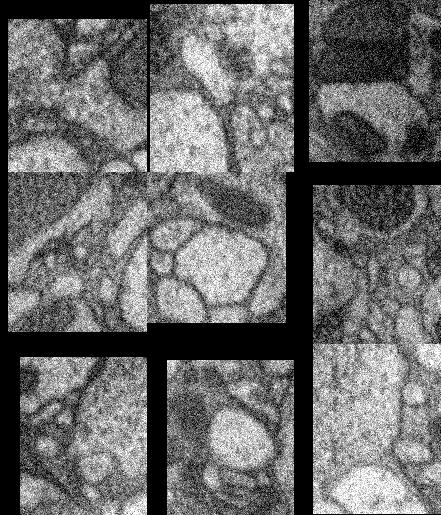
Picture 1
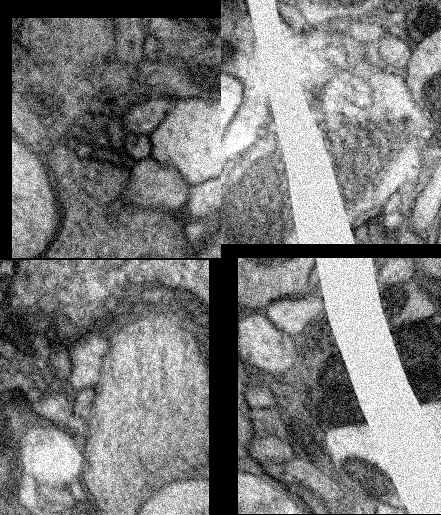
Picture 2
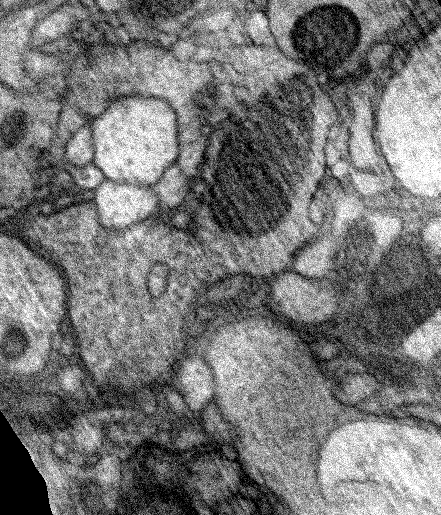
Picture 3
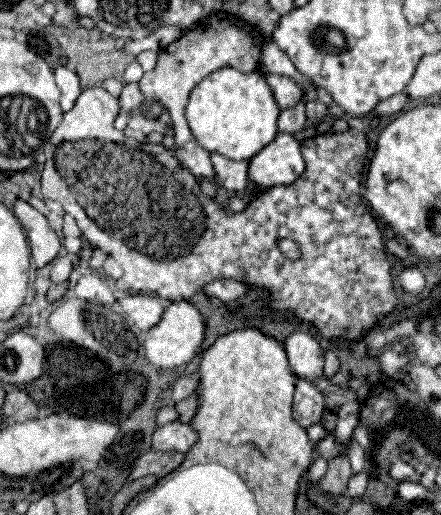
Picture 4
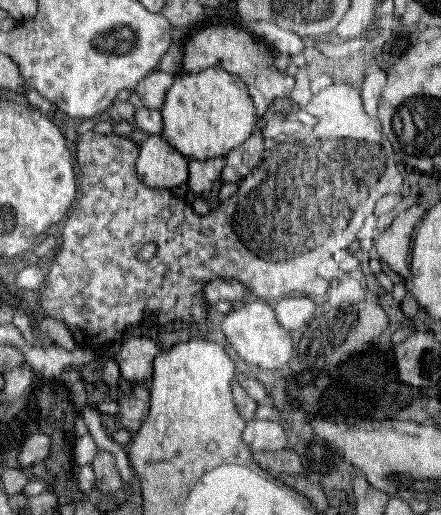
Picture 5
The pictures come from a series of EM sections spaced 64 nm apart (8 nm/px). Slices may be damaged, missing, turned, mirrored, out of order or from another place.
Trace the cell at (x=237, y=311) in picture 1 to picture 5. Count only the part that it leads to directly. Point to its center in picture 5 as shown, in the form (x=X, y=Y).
(x=204, y=175)

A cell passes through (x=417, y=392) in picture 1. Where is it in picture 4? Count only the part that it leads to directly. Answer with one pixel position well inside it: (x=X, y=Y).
(x=183, y=387)

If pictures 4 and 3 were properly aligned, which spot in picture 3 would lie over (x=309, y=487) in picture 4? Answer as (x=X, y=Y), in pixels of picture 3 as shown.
(x=264, y=500)

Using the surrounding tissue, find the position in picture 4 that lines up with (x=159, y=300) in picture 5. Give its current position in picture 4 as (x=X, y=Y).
(x=281, y=300)

